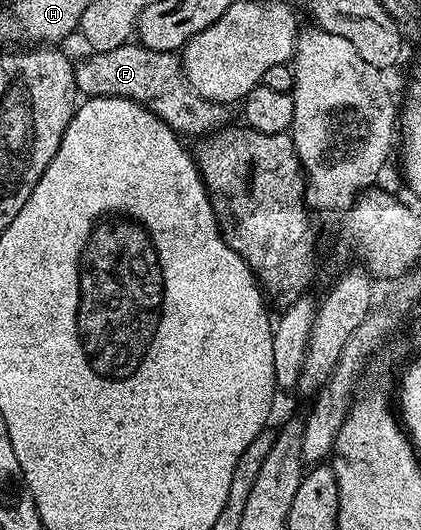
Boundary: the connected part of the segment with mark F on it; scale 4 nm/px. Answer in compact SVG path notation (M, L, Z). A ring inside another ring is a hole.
M128 41L112 51L96 51L88 56L88 59L74 64L75 85L80 96L132 99L142 107L148 107L183 137L202 137L224 122L224 108L201 97L187 84L180 56L176 52L151 51L138 42Z

